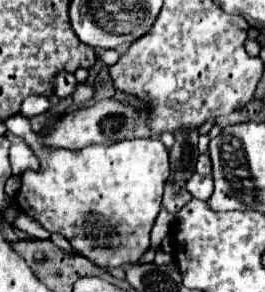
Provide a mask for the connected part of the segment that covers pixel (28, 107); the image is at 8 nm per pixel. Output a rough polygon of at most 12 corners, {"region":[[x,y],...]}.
{"region":[[42,95],[24,99],[24,117],[48,113],[50,101]]}

